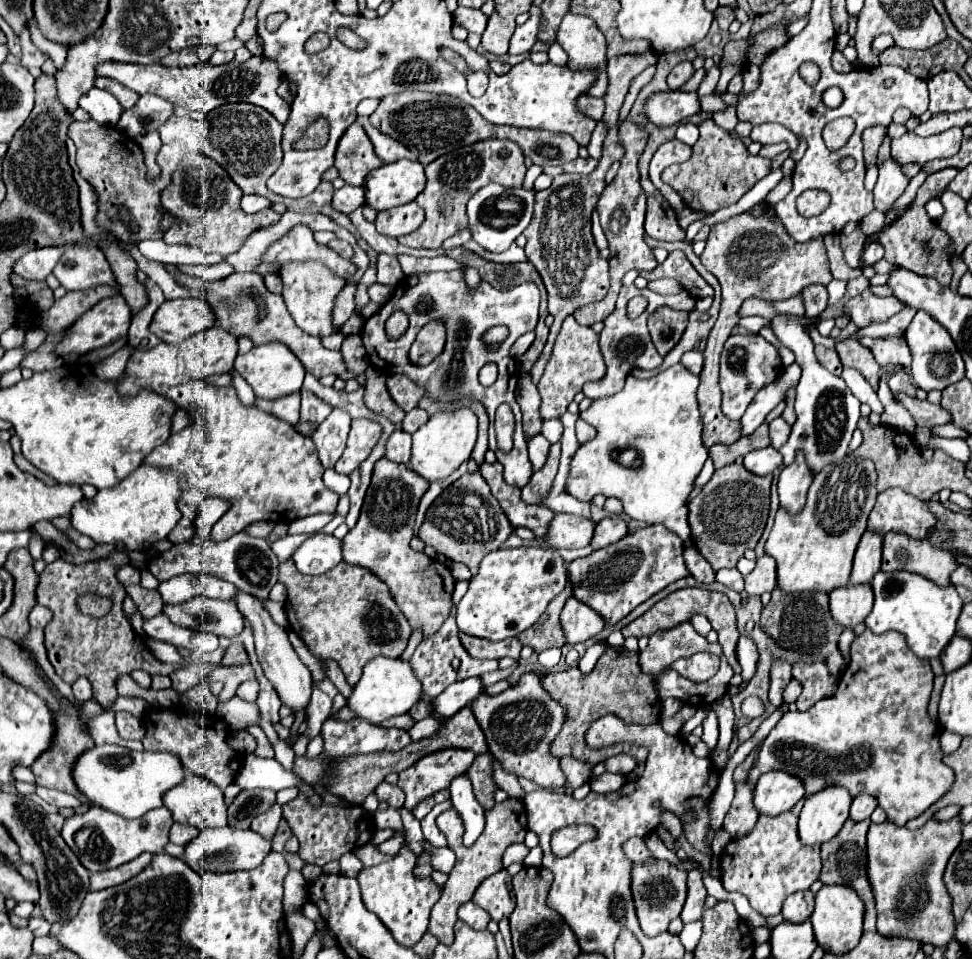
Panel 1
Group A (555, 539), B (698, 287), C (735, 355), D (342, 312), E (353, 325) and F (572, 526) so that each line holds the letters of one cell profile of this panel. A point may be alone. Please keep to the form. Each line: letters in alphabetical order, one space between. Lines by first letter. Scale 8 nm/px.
A F
B
C
D
E

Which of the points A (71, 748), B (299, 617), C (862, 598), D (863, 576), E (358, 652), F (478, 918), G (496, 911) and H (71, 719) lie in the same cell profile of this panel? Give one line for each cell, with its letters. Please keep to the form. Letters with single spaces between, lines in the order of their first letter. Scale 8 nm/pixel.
A H
B E
C
D
F
G

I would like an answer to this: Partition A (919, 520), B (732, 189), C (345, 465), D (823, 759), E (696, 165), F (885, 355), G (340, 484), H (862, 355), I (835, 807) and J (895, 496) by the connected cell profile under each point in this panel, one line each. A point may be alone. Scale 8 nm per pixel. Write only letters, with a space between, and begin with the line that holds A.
A J
B E
C
D
F
G
H
I

